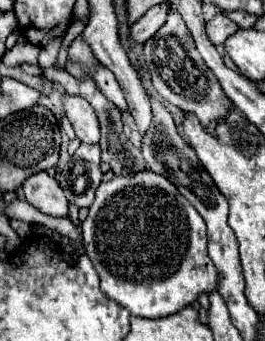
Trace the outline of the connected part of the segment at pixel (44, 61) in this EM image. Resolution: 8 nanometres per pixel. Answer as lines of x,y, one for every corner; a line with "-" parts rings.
63,37
56,38
50,41
44,48
41,48
38,56
38,63
41,68
48,68
56,63
62,40

